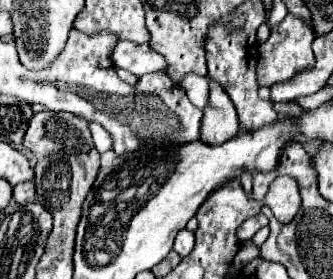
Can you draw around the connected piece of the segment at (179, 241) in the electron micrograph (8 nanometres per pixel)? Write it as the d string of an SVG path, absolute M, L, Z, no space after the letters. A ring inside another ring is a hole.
M183 228L177 238L175 238L175 244L173 244L173 250L179 254L179 256L187 256L195 246L195 234L189 232L187 228Z

